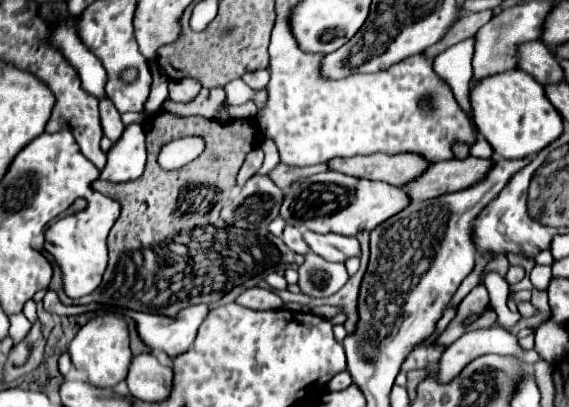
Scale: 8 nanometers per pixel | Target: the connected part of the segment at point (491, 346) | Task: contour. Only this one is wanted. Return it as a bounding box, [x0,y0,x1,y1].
[438,327,536,383]

